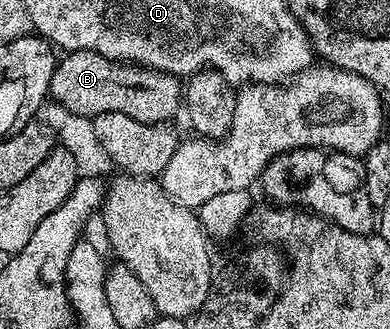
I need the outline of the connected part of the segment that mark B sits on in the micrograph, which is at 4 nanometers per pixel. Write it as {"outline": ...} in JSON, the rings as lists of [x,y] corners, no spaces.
{"outline":[[[74,50],[56,63],[50,98],[53,103],[91,120],[102,113],[126,113],[138,121],[164,124],[169,121],[167,118],[175,116],[176,109],[181,109],[182,82],[171,74],[147,70],[145,66],[112,62],[106,56],[98,56],[98,52]]]}

